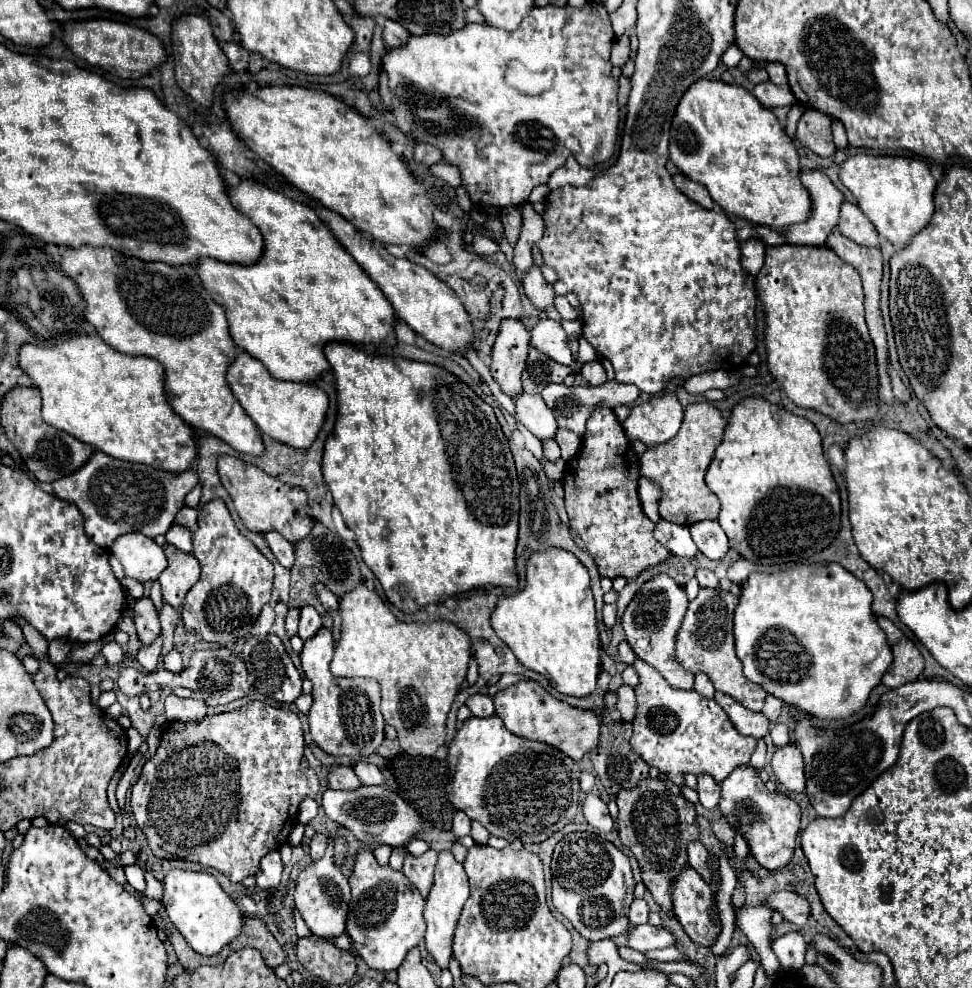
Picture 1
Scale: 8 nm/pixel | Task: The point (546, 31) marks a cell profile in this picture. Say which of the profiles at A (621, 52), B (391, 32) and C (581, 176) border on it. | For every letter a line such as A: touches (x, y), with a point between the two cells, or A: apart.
A: touches (610, 52)
B: touches (400, 45)
C: touches (564, 163)

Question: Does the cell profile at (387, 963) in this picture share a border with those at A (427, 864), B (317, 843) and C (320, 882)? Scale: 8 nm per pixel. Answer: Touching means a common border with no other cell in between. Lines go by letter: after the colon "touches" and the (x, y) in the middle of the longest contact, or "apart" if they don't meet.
A: touches (412, 884)
B: apart
C: touches (349, 905)

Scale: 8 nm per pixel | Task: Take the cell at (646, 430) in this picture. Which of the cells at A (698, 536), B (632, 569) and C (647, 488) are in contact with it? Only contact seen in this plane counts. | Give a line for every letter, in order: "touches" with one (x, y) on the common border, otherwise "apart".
A: apart
B: touches (625, 434)
C: apart

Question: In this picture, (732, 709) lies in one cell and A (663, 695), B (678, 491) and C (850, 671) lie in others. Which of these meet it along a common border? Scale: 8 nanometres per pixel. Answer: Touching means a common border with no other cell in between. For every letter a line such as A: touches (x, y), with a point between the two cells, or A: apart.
A: touches (732, 722)
B: apart
C: apart

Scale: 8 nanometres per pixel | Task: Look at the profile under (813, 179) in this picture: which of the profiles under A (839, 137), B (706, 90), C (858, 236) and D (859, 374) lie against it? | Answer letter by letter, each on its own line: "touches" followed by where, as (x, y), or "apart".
A: apart
B: touches (809, 204)
C: touches (839, 213)
D: touches (805, 244)

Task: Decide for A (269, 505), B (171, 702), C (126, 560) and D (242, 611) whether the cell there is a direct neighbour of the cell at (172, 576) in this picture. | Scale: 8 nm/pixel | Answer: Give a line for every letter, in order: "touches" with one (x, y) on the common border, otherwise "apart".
A: apart
B: apart
C: touches (166, 560)
D: touches (198, 577)

